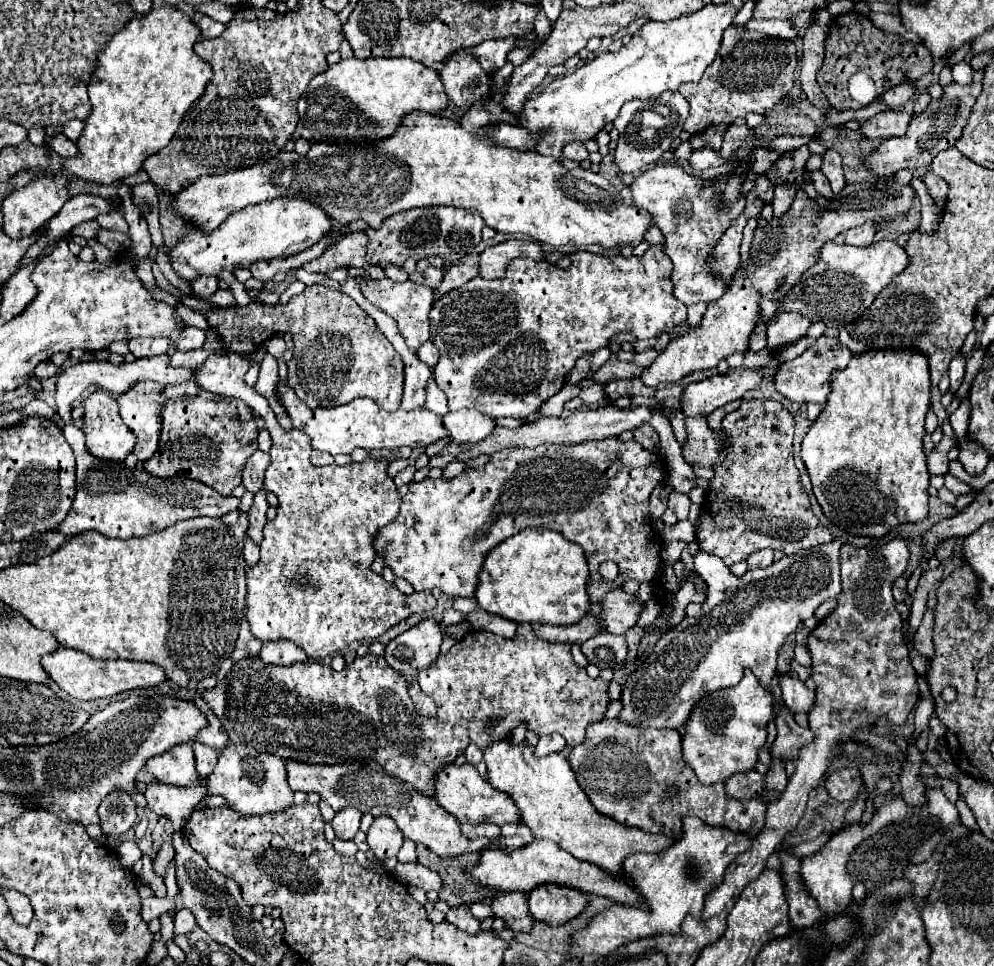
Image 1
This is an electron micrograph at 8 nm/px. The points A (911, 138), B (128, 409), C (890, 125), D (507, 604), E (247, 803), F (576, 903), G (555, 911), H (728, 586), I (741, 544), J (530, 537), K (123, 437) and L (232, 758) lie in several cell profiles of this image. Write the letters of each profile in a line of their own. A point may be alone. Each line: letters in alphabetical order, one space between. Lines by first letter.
A
B
C
D J
E L
F G
H
I
K

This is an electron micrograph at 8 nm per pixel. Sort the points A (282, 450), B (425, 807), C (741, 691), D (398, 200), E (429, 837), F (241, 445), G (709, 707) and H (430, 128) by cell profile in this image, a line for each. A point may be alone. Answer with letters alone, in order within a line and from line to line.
A
B E
C G
D H
F

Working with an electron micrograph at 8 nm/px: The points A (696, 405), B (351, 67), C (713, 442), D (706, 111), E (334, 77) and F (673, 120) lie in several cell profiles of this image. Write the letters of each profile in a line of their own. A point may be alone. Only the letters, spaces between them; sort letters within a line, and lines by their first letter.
A
B E
C
D
F

